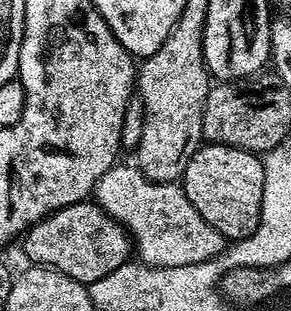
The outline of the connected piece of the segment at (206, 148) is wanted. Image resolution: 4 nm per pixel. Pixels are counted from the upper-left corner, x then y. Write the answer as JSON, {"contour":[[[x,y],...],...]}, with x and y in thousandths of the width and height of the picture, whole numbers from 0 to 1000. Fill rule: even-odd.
{"contour":[[[708,460],[680,476],[656,508],[629,569],[629,601],[656,662],[739,740],[753,740],[777,775],[811,778],[838,772],[890,727],[897,711],[897,666],[904,662],[904,572],[911,569],[911,531],[900,505],[880,489],[852,489],[832,476],[797,476],[777,463]]]}

